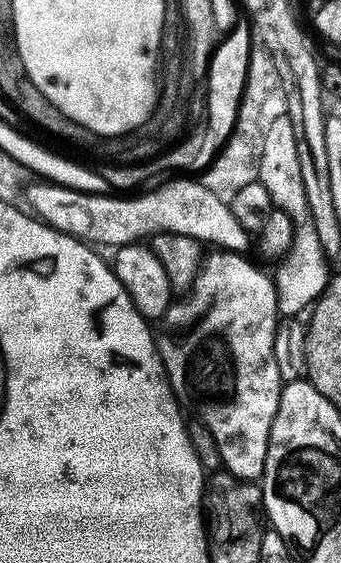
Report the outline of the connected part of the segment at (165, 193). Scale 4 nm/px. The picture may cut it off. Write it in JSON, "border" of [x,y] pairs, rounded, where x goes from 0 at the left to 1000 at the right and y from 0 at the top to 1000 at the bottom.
{"border":[[[584,318],[513,320],[525,321],[457,327],[411,341],[419,343],[411,350],[240,343],[235,336],[196,336],[158,325],[91,325],[73,336],[76,369],[150,405],[223,421],[270,439],[381,435],[469,410],[554,417],[587,432],[642,432],[645,440],[721,451],[742,421],[718,403],[707,403],[707,396],[695,396],[674,362],[636,353],[619,339],[601,336]]]}

